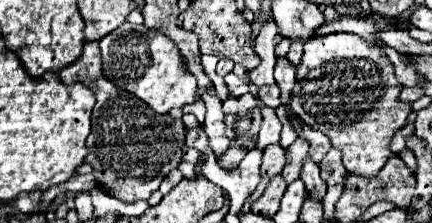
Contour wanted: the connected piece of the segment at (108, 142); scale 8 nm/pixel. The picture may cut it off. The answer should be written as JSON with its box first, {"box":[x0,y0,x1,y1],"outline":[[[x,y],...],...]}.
{"box":[58,42,186,204],"outline":[[[86,42],[80,60],[62,68],[58,78],[64,84],[82,82],[96,94],[92,132],[86,140],[86,162],[92,166],[92,174],[98,186],[106,194],[128,204],[148,200],[152,192],[158,190],[160,182],[168,176],[168,172],[178,168],[182,160],[182,146],[186,134],[182,120],[174,120],[170,114],[156,114],[136,96],[130,96],[122,90],[118,92],[118,88],[114,88],[114,84],[110,84],[106,76],[102,76],[98,44]]]}

